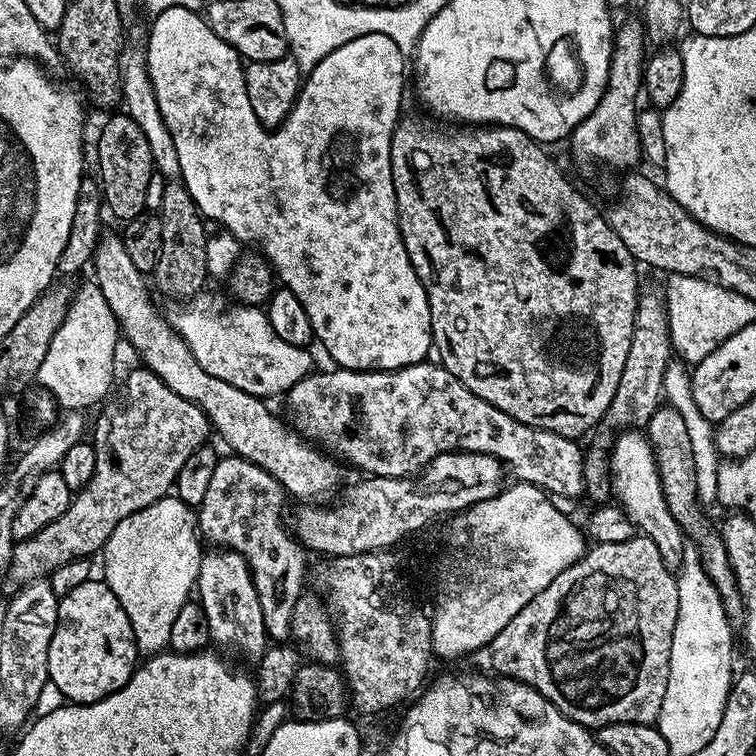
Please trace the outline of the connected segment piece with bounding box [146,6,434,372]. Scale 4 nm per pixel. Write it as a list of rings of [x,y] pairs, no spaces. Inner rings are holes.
[[[170,6],[166,10],[155,13],[151,17],[152,29],[148,32],[146,55],[148,57],[148,73],[154,86],[154,96],[158,98],[158,110],[162,110],[162,122],[166,122],[166,130],[174,138],[174,150],[178,150],[178,173],[184,189],[196,203],[197,210],[205,221],[218,224],[223,231],[229,232],[240,240],[241,245],[257,244],[259,251],[268,261],[275,279],[283,287],[289,288],[306,306],[306,314],[310,314],[312,335],[322,347],[328,351],[331,362],[337,368],[349,368],[355,372],[396,372],[400,368],[423,364],[433,351],[432,323],[430,322],[430,302],[410,258],[406,254],[406,246],[402,242],[396,195],[394,194],[394,178],[390,166],[390,146],[392,135],[401,119],[400,103],[404,100],[404,62],[406,55],[390,37],[384,33],[366,34],[362,38],[354,38],[346,42],[346,46],[338,46],[312,72],[307,73],[296,104],[290,114],[278,127],[271,130],[254,114],[250,106],[250,98],[246,98],[246,82],[244,81],[245,65],[241,56],[234,52],[222,38],[214,34],[207,19],[199,11]]]

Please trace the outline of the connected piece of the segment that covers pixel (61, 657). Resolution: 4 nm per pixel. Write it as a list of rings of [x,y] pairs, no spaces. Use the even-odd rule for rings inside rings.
[[[91,578],[59,597],[59,602],[58,622],[54,638],[50,638],[48,655],[48,678],[51,687],[59,692],[65,701],[73,704],[93,704],[114,694],[119,688],[124,688],[138,667],[138,653],[130,618],[126,618],[126,610],[122,610],[118,598],[114,598],[103,579]]]

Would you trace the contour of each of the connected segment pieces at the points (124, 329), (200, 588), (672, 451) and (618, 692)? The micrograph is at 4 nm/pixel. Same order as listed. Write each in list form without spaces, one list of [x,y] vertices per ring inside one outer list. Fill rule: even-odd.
[[[101,235],[96,243],[96,252],[92,256],[91,267],[96,268],[94,281],[102,290],[102,295],[109,304],[119,324],[123,339],[132,343],[134,351],[142,358],[141,363],[162,378],[174,394],[194,402],[207,414],[209,425],[218,432],[228,450],[256,465],[262,466],[278,483],[283,485],[285,493],[298,498],[318,498],[326,495],[340,482],[340,468],[333,457],[326,455],[304,439],[295,429],[282,424],[269,410],[268,404],[261,398],[254,397],[215,378],[202,369],[194,358],[192,350],[168,323],[165,313],[159,312],[148,297],[150,284],[145,273],[134,266],[130,254],[126,254],[123,235]],[[210,408],[224,408],[230,414],[216,420]]]
[[[231,550],[219,551],[205,551],[201,555],[195,587],[198,596],[200,592],[198,603],[208,623],[211,643],[233,648],[251,662],[257,662],[263,658],[270,641],[266,622],[262,622],[262,602],[258,602],[258,590],[252,581],[252,572],[242,554]]]
[[[660,406],[649,418],[646,425],[647,443],[651,445],[653,458],[656,460],[657,472],[660,475],[662,494],[665,495],[666,506],[670,514],[680,523],[685,537],[694,545],[700,556],[702,566],[714,582],[718,594],[724,603],[728,619],[733,622],[743,621],[744,600],[738,590],[738,582],[734,578],[734,570],[730,566],[730,558],[726,554],[726,546],[720,537],[719,527],[704,517],[705,509],[701,507],[698,498],[698,485],[695,481],[693,447],[690,446],[689,432],[678,414],[678,410],[669,406]]]
[[[643,534],[631,536],[626,542],[610,542],[609,544],[593,543],[585,551],[578,562],[574,562],[554,582],[544,586],[542,594],[538,594],[494,638],[484,644],[477,652],[471,653],[470,661],[480,672],[493,672],[496,676],[509,676],[528,688],[533,688],[540,696],[545,696],[555,711],[570,717],[574,722],[583,724],[589,730],[599,730],[608,724],[650,724],[655,725],[660,718],[662,698],[666,698],[666,682],[670,678],[670,646],[674,642],[674,626],[678,622],[678,582],[677,573],[662,562],[662,554],[658,554],[658,546],[650,542]]]

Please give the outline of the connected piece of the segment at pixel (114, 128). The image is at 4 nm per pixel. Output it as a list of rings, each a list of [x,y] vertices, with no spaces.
[[[127,114],[112,116],[100,128],[100,137],[96,140],[96,160],[100,163],[100,184],[104,187],[104,200],[108,208],[120,219],[120,222],[133,220],[136,216],[145,215],[148,204],[148,187],[154,177],[154,161],[150,154],[150,142],[146,142],[146,134]]]

